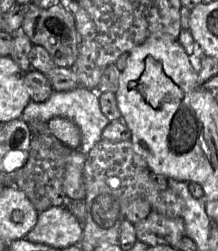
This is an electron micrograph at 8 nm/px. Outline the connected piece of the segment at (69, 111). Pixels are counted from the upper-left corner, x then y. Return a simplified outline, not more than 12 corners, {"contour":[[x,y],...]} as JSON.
{"contour":[[82,86],[31,101],[21,119],[62,117],[81,132],[77,150],[87,153],[110,123],[99,92]]}

